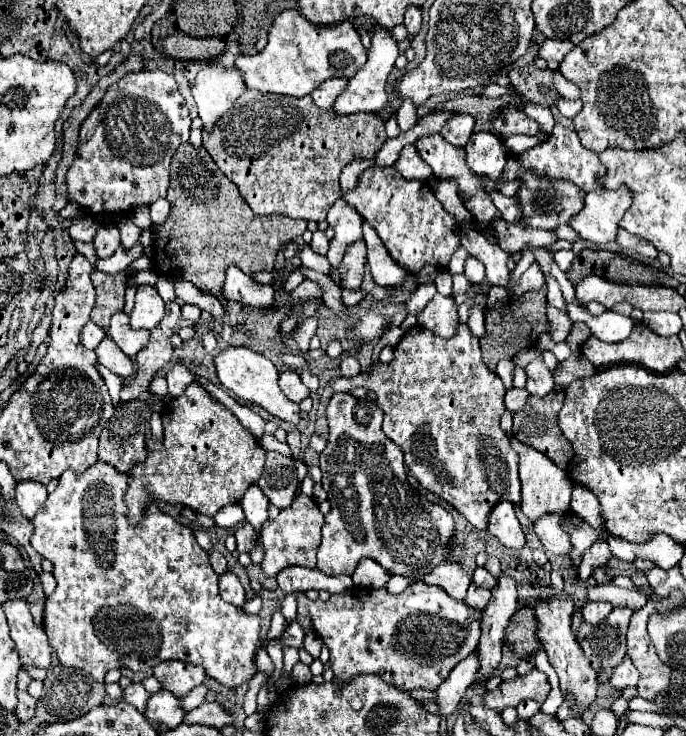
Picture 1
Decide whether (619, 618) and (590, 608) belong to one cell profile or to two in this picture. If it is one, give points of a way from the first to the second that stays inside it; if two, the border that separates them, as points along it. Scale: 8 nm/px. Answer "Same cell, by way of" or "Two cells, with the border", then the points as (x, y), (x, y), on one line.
Two cells, with the border (585, 623), (600, 624), (611, 614), (613, 607)

